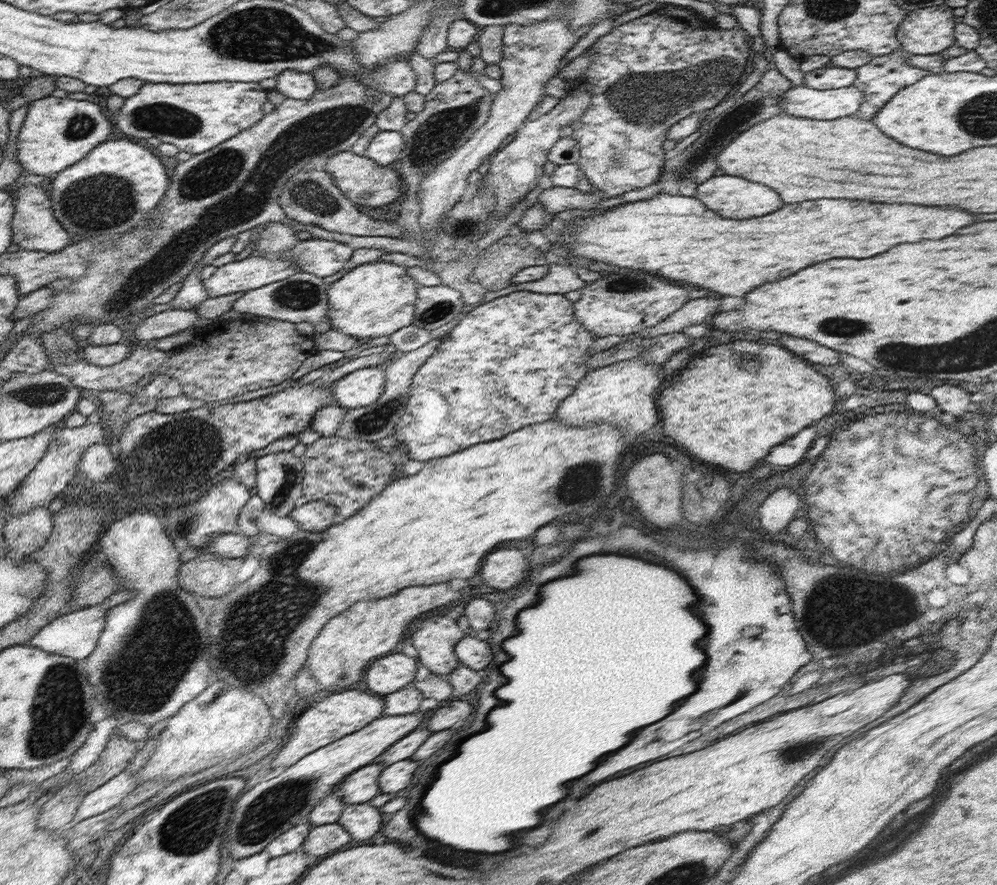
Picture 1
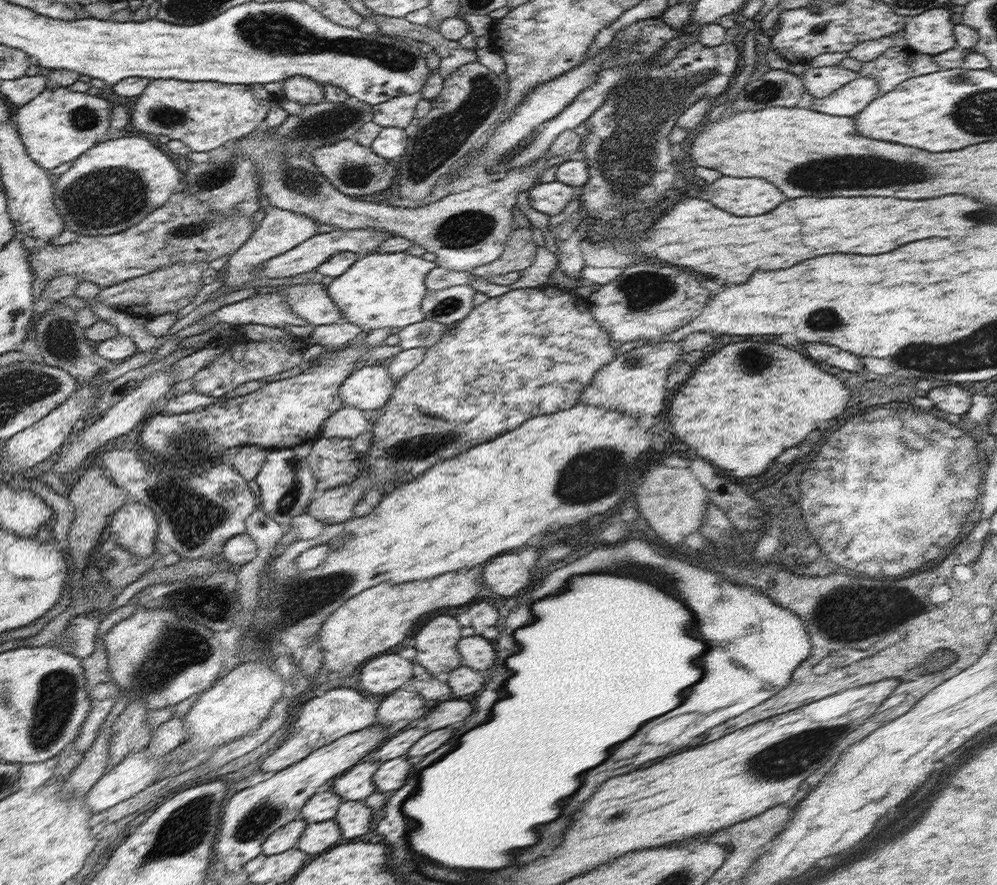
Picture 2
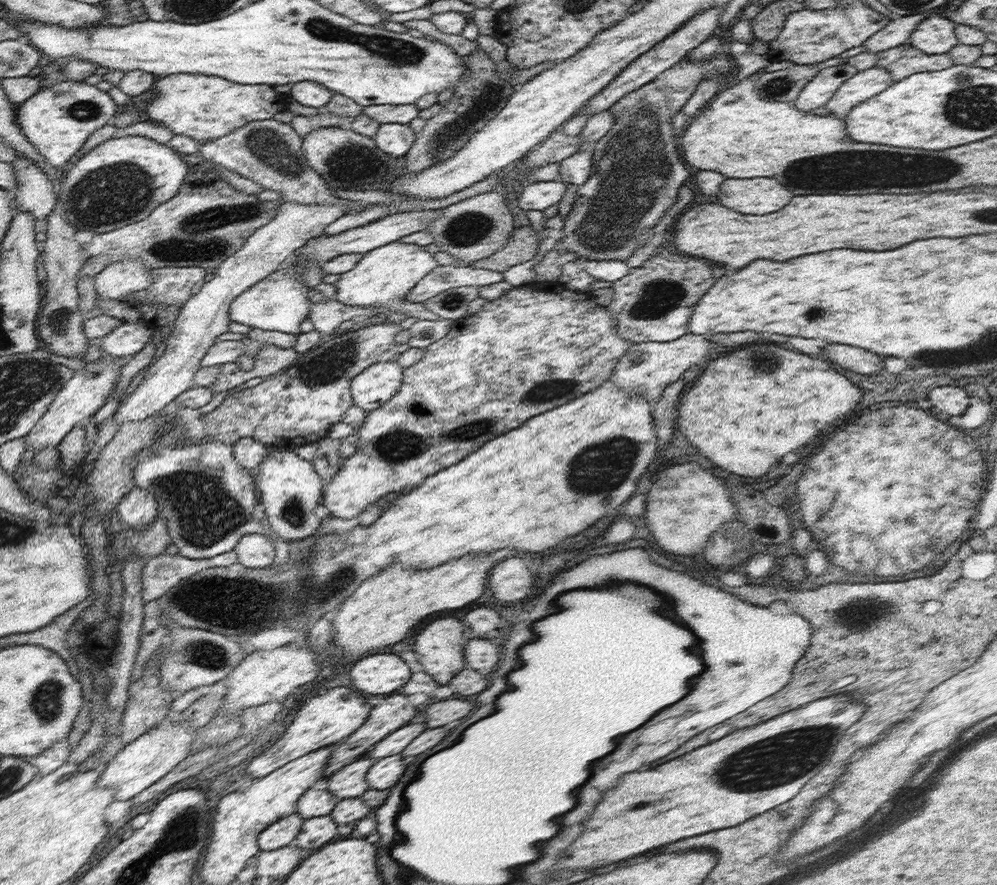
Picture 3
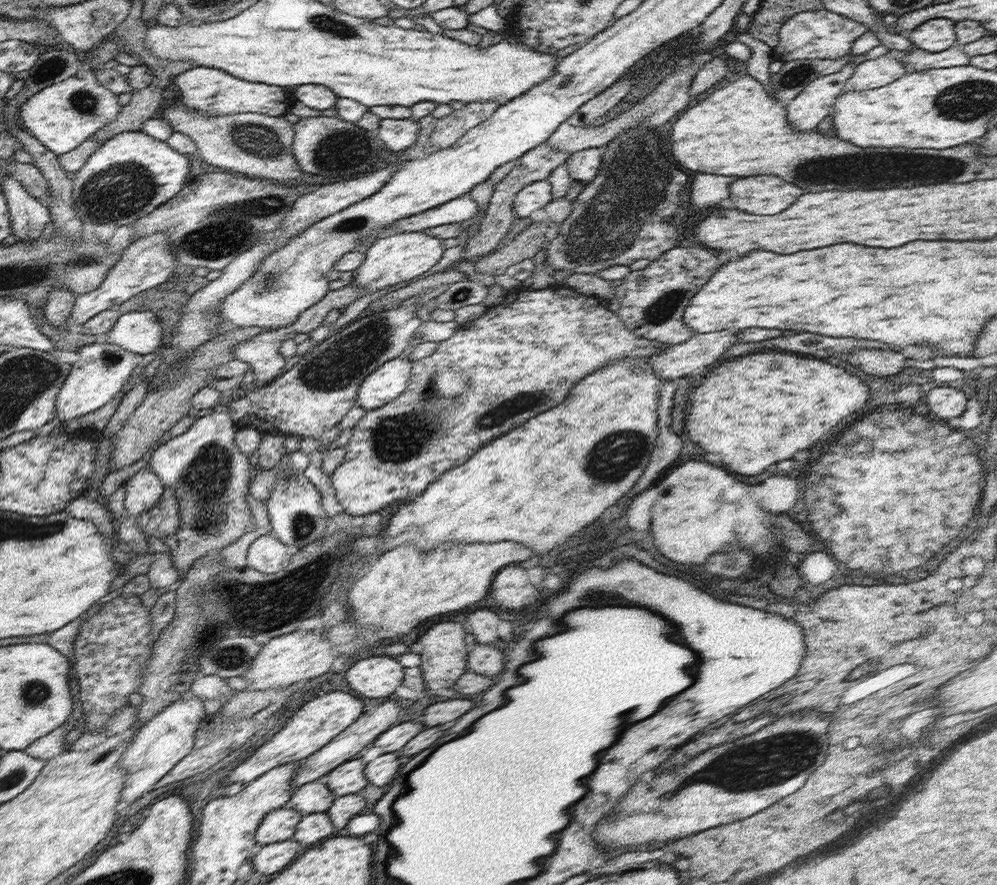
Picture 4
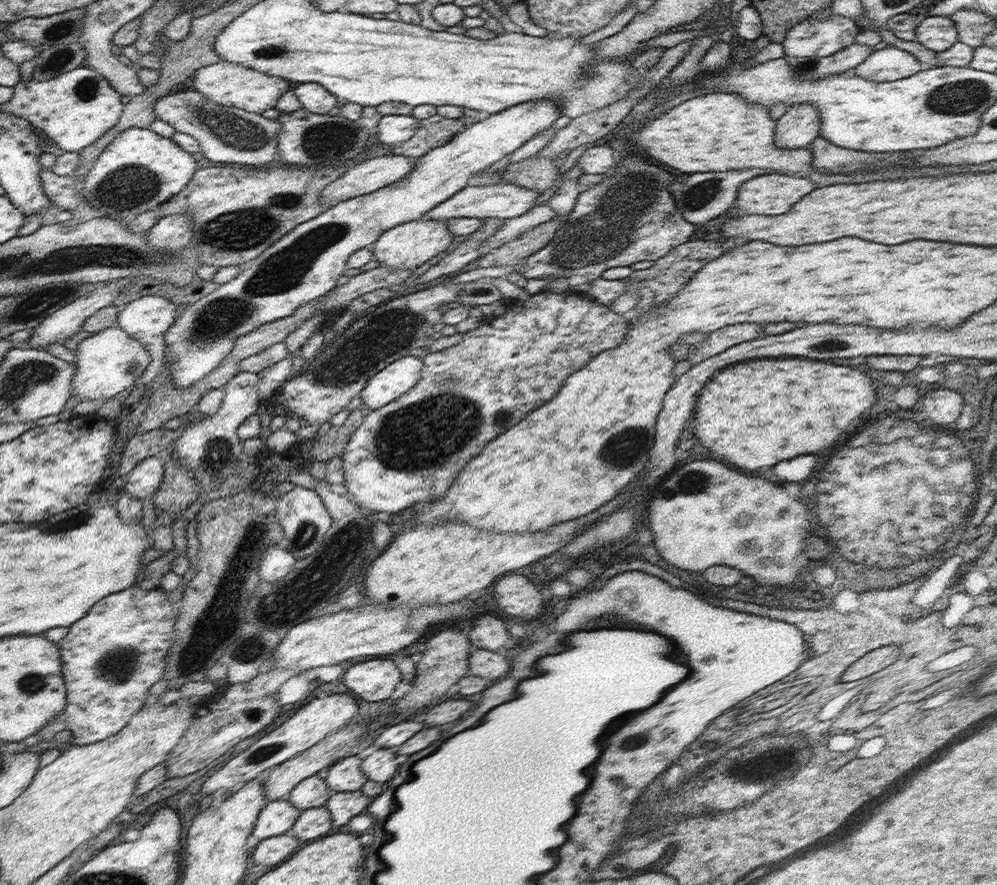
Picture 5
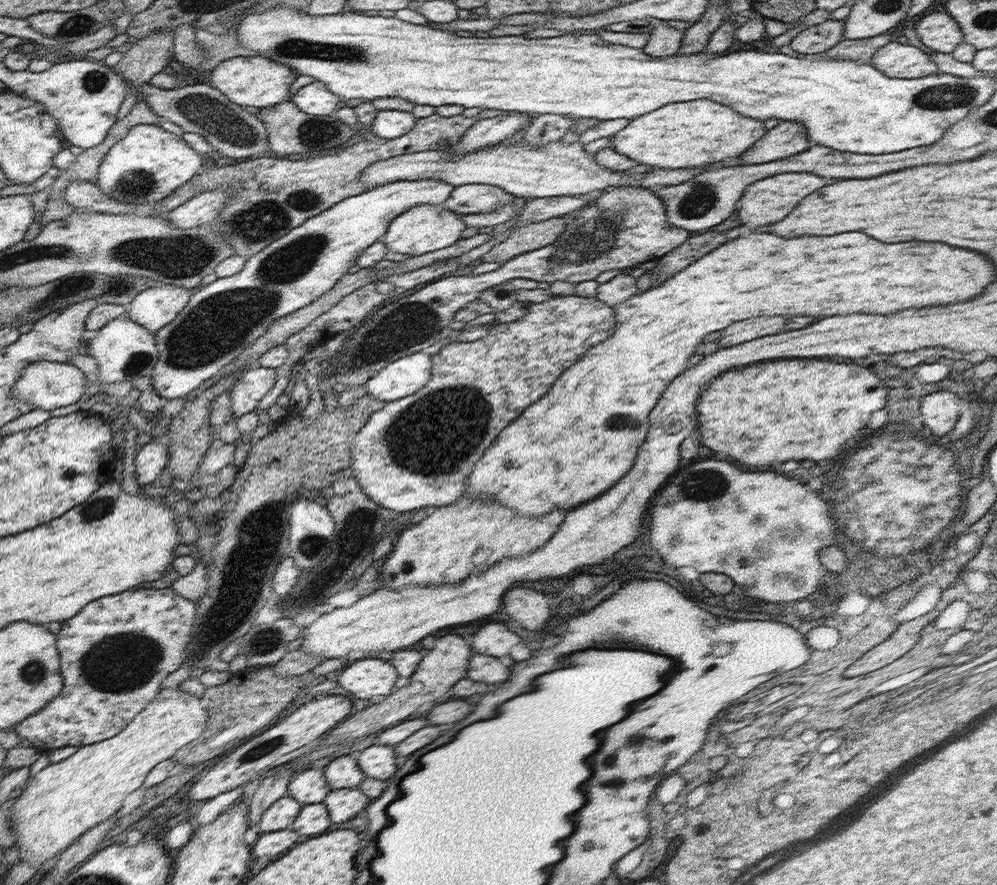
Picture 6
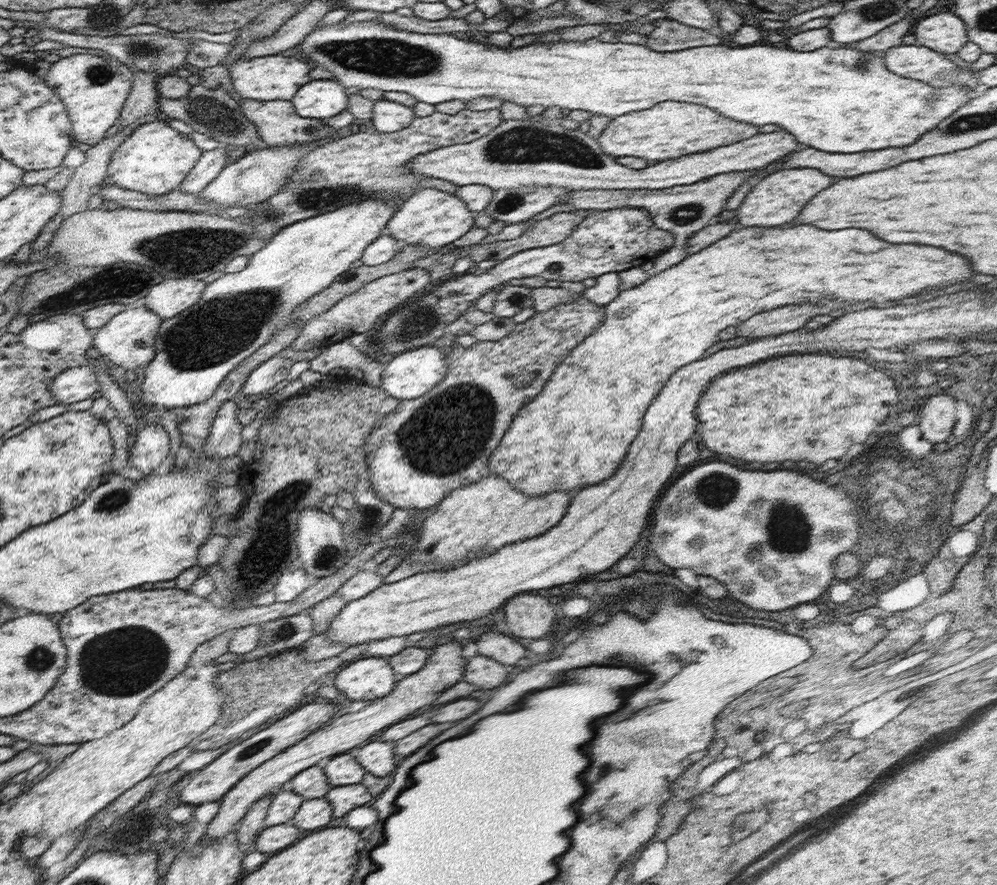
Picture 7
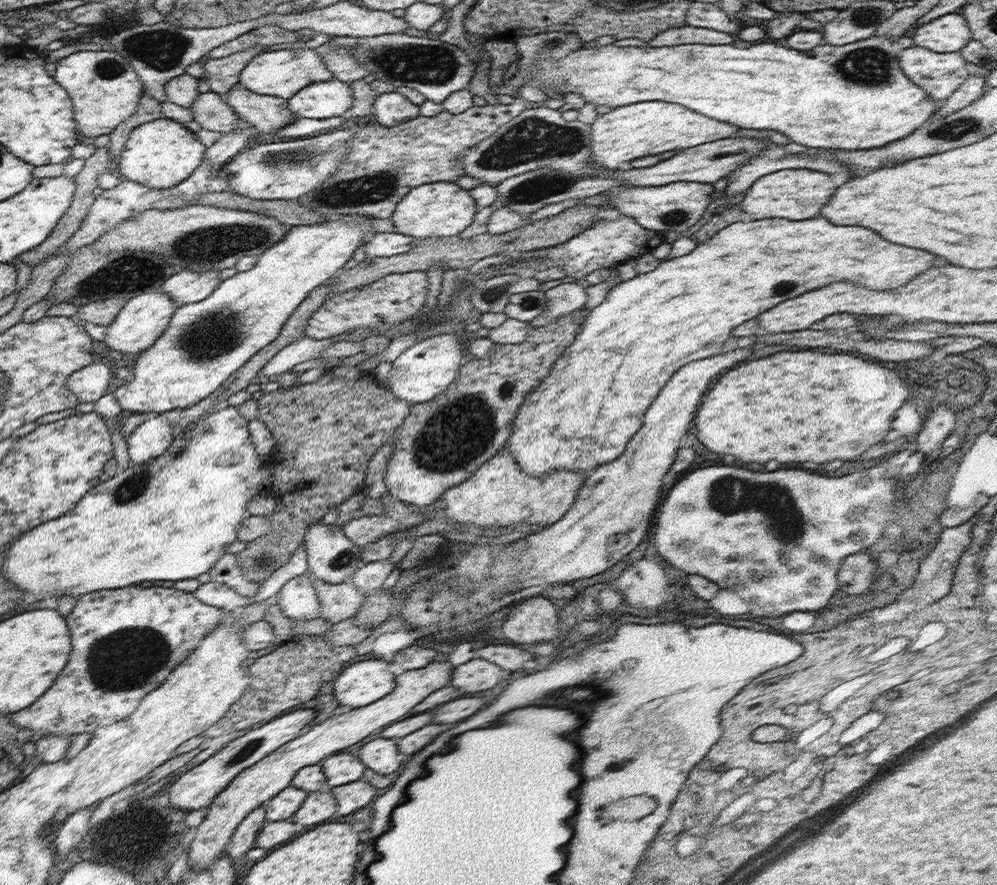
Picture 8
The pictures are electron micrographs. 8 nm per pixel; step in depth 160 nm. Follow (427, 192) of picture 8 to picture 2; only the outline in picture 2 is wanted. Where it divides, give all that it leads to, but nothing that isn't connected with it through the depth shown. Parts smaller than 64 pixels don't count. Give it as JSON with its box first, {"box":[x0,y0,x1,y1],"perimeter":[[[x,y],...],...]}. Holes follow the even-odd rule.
{"box":[327,252,437,332],"perimeter":[[[372,252],[360,257],[342,276],[333,278],[327,293],[343,314],[343,321],[356,324],[363,332],[403,328],[425,319],[421,309],[427,291],[425,278],[434,267],[437,267],[436,261],[428,262],[422,256]]]}

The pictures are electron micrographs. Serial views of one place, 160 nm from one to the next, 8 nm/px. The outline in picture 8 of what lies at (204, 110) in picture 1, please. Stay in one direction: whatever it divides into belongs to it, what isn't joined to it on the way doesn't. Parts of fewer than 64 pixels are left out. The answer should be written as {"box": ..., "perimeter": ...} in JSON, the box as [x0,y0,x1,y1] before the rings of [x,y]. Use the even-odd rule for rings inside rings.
{"box":[239,48,333,100],"perimeter":[[[310,48],[299,50],[276,50],[259,53],[240,73],[239,83],[256,94],[266,94],[288,100],[310,83],[324,82],[333,78],[326,68],[324,58]]]}

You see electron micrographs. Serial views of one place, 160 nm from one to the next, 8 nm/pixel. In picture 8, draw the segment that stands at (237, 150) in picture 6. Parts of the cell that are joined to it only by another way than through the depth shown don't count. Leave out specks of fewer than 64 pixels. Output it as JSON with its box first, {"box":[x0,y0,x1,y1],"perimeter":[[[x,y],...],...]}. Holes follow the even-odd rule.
{"box":[191,91,245,134],"perimeter":[[[212,91],[200,93],[191,107],[194,121],[200,124],[201,129],[223,134],[232,133],[238,126],[245,125],[224,96]]]}

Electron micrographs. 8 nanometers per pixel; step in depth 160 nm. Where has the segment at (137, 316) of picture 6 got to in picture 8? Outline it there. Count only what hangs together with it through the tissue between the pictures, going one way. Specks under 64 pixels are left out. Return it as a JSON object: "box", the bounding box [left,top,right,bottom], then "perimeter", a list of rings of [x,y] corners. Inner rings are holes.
{"box":[160,268,222,307],"perimeter":[[[184,268],[177,270],[160,287],[175,302],[175,306],[180,307],[208,298],[221,282],[222,278],[218,270],[195,273]]]}

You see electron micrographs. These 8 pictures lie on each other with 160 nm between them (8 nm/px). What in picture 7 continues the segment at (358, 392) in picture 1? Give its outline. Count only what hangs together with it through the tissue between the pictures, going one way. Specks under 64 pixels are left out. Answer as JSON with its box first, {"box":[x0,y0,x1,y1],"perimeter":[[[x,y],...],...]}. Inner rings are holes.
{"box":[381,346,446,400],"perimeter":[[[422,346],[390,357],[381,374],[381,387],[394,398],[410,400],[432,390],[446,374],[446,353],[432,346]]]}

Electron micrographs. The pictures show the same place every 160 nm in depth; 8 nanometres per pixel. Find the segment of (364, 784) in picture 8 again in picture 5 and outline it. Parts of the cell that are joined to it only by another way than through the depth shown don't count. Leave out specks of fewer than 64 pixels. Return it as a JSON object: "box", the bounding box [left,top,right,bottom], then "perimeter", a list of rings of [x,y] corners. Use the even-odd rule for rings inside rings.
{"box":[325,790,372,826],"perimeter":[[[361,790],[354,792],[334,792],[326,801],[325,807],[331,814],[333,826],[344,826],[357,814],[368,808],[372,798],[363,794]]]}

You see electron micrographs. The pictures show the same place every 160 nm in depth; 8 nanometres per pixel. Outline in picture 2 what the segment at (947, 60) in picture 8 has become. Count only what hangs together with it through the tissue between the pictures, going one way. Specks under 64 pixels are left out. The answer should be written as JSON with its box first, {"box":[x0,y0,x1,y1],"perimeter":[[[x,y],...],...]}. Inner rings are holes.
{"box":[811,75,878,117],"perimeter":[[[860,75],[826,96],[813,98],[811,107],[826,115],[855,117],[876,98],[876,94],[878,83]]]}

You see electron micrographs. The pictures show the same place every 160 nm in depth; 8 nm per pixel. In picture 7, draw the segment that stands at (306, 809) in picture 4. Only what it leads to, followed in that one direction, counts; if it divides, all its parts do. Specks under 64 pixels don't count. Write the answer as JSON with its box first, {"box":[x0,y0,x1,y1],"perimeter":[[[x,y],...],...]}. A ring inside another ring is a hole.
{"box":[291,760,331,800],"perimeter":[[[328,760],[319,761],[310,768],[302,770],[291,778],[293,791],[302,797],[302,800],[324,797],[331,789],[331,784],[325,775],[325,766]]]}

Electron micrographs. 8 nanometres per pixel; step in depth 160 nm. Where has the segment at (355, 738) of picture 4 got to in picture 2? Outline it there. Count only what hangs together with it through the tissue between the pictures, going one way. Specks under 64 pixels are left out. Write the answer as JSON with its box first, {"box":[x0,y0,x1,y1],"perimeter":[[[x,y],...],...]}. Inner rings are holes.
{"box":[374,689,424,726],"perimeter":[[[396,689],[379,703],[374,725],[400,726],[398,722],[410,722],[418,718],[418,710],[424,707],[424,698],[416,691]]]}

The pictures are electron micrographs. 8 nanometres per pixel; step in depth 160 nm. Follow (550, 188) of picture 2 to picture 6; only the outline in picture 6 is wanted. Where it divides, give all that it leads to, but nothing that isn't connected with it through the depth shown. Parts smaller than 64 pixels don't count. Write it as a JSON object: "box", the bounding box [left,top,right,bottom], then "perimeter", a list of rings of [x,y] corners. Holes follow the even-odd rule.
{"box":[444,184,515,215],"perimeter":[[[463,184],[454,187],[445,200],[444,206],[456,214],[465,215],[479,212],[492,212],[515,196],[499,186],[491,184]]]}

